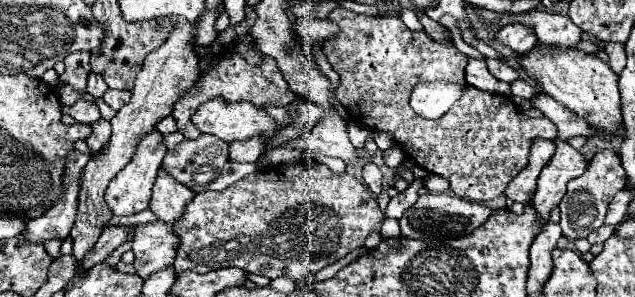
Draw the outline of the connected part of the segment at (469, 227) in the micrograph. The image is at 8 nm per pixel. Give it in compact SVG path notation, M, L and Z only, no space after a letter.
M421 194L419 200L401 218L401 236L409 240L447 240L461 238L479 228L491 214L491 208L479 202L461 200L447 194Z

